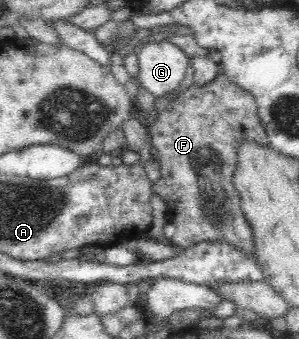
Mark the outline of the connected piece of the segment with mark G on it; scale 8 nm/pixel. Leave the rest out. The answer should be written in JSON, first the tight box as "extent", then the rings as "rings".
{"extent":[138,39,190,98],"rings":[[[164,39],[143,46],[138,56],[138,79],[155,98],[177,91],[190,60],[183,50]]]}

